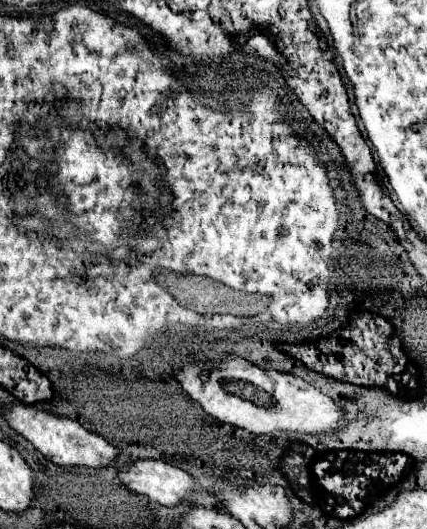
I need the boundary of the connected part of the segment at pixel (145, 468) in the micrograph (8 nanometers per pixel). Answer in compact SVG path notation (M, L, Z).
M155 459L131 461L117 473L117 477L127 485L127 489L147 495L167 507L177 505L195 489L195 481L189 473Z

